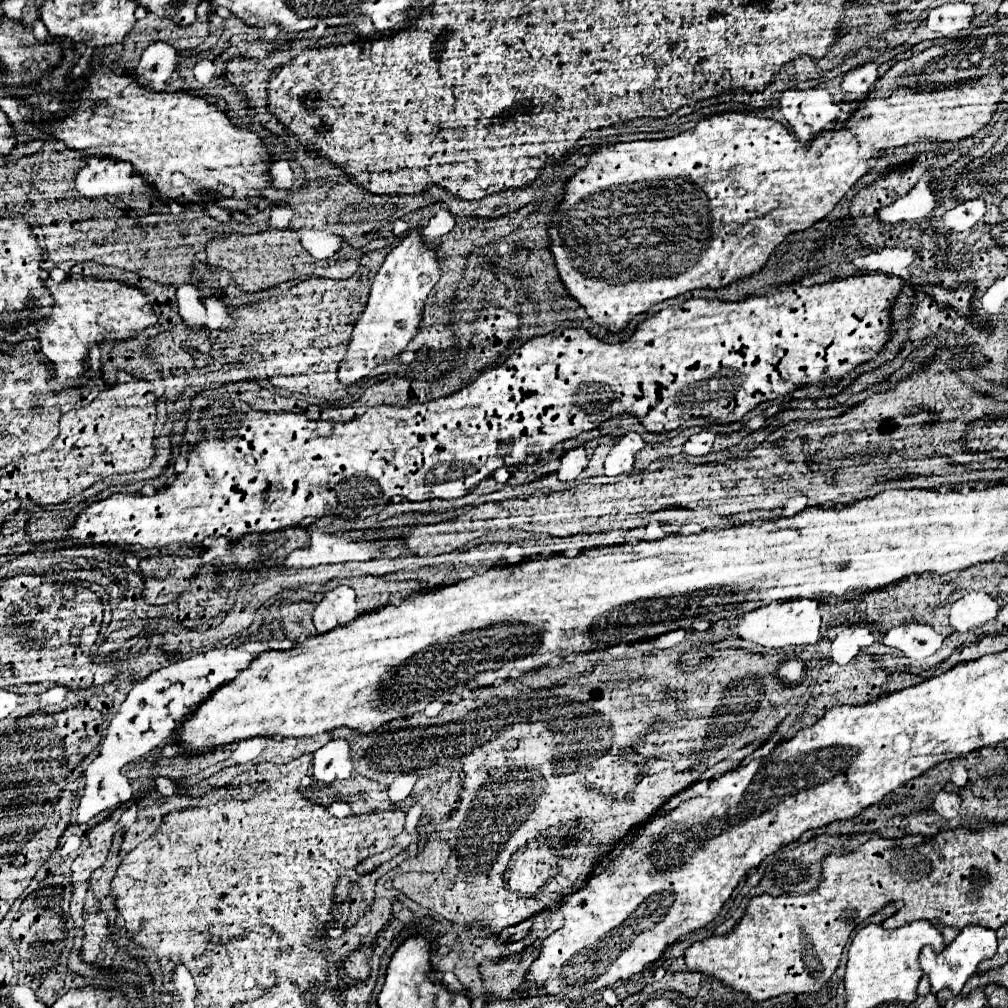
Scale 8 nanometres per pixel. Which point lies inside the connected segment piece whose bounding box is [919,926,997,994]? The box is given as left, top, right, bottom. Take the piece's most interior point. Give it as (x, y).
(951, 968)

